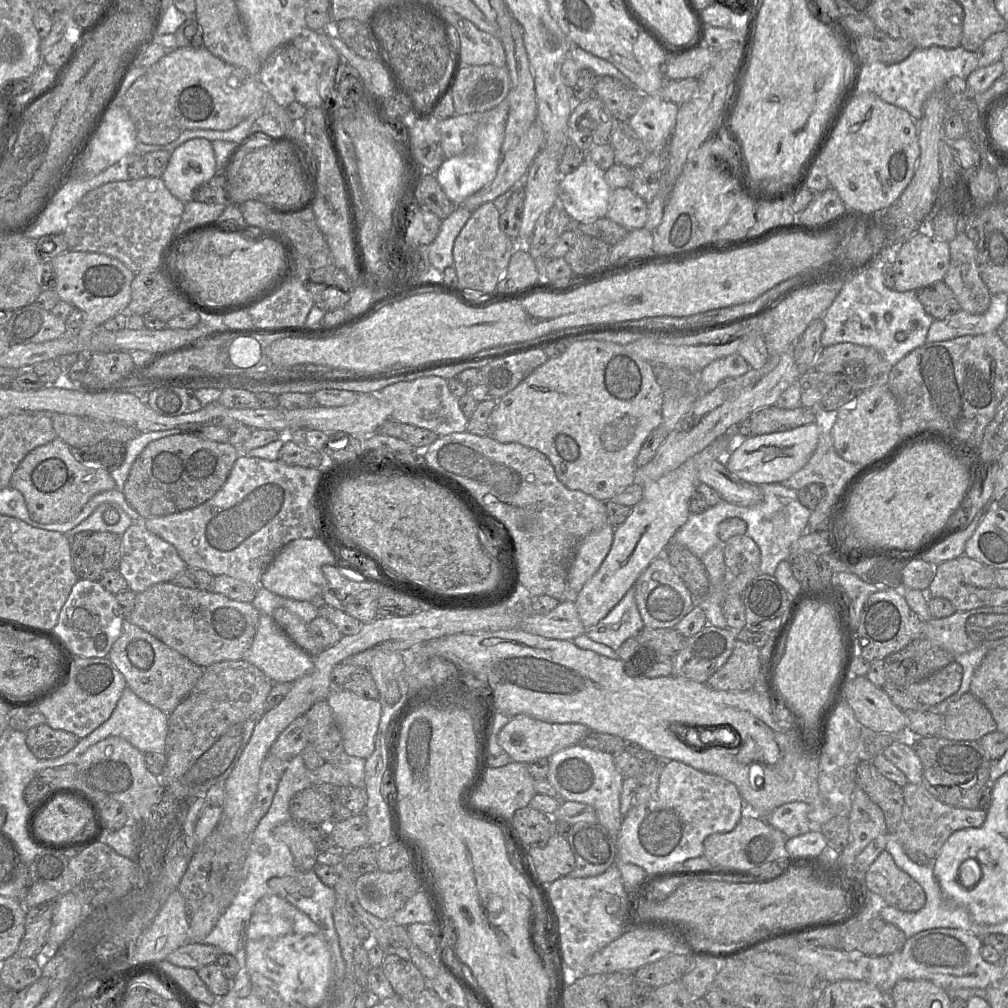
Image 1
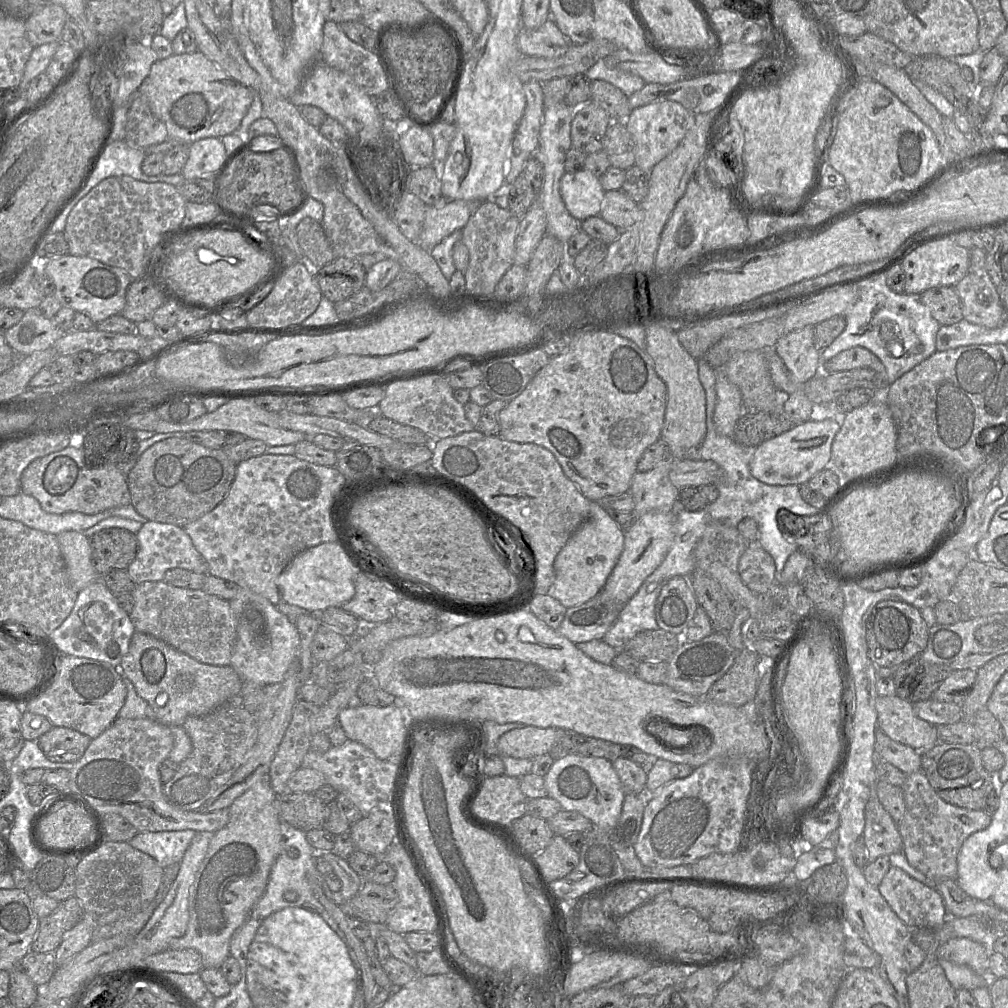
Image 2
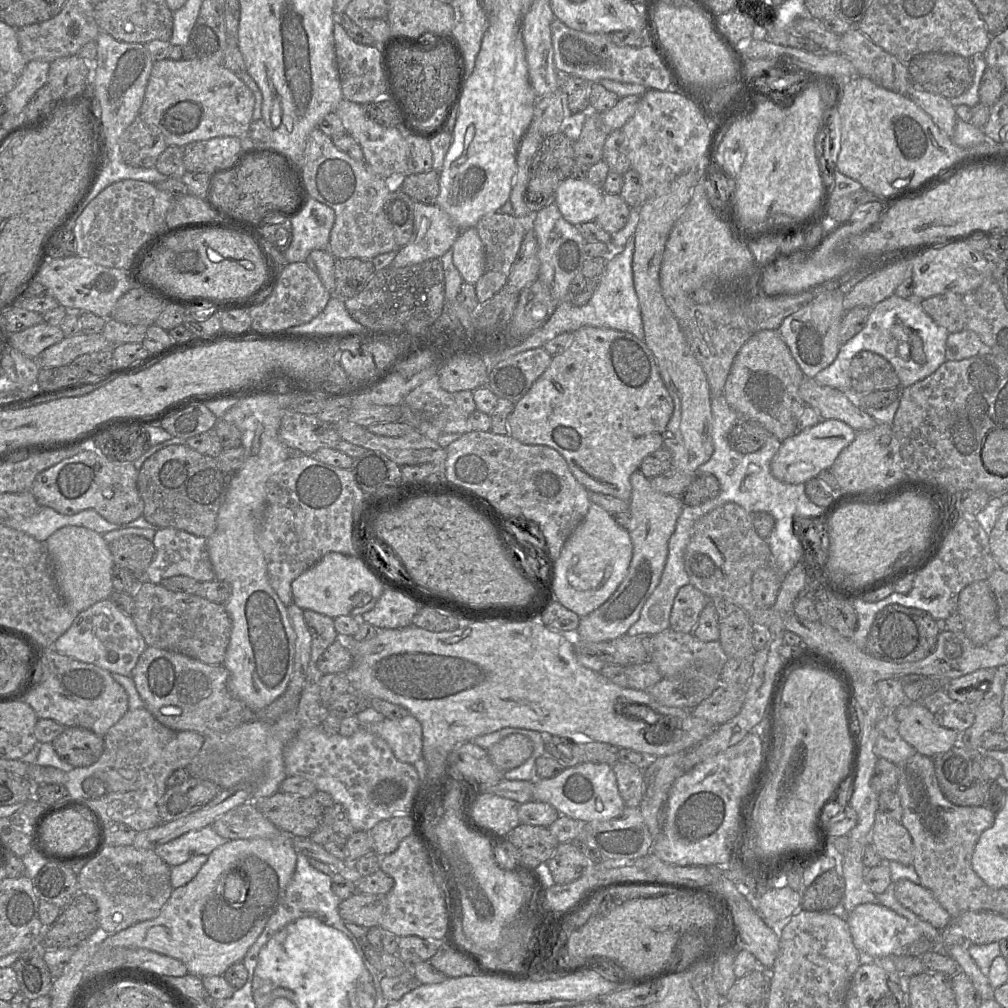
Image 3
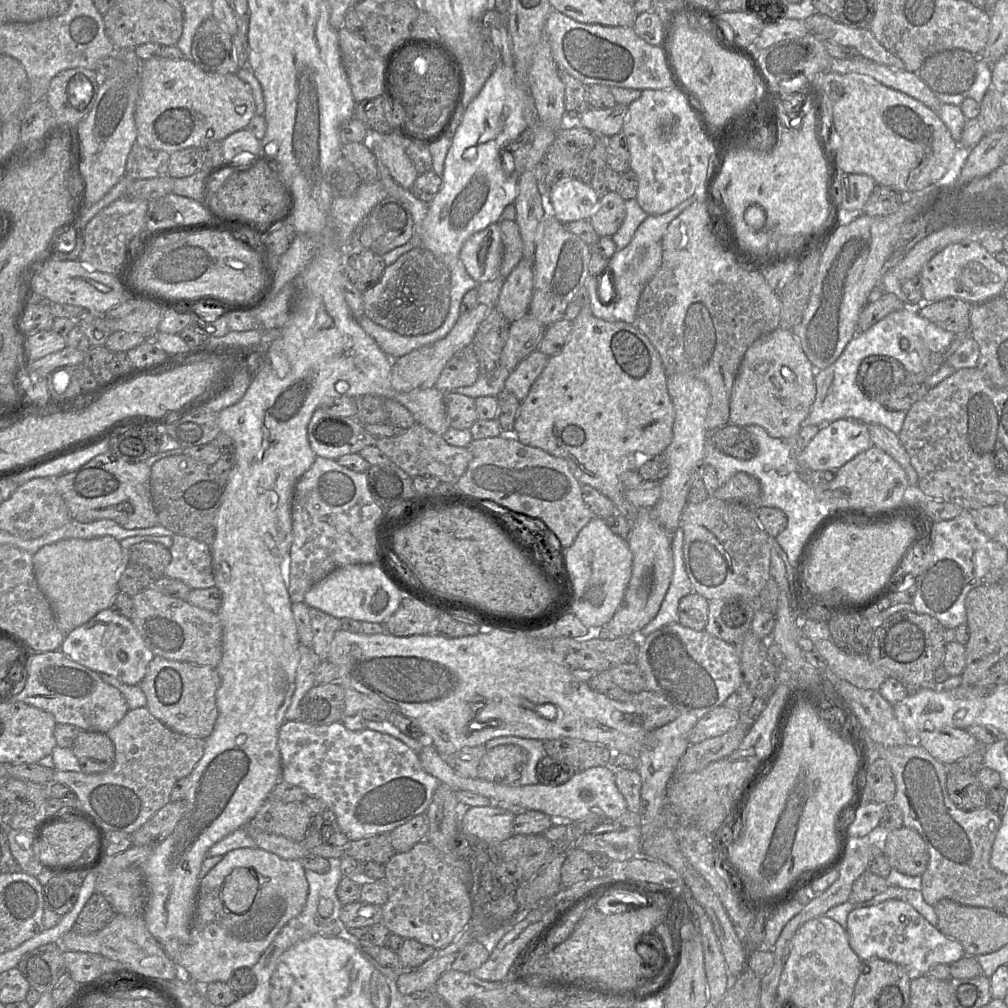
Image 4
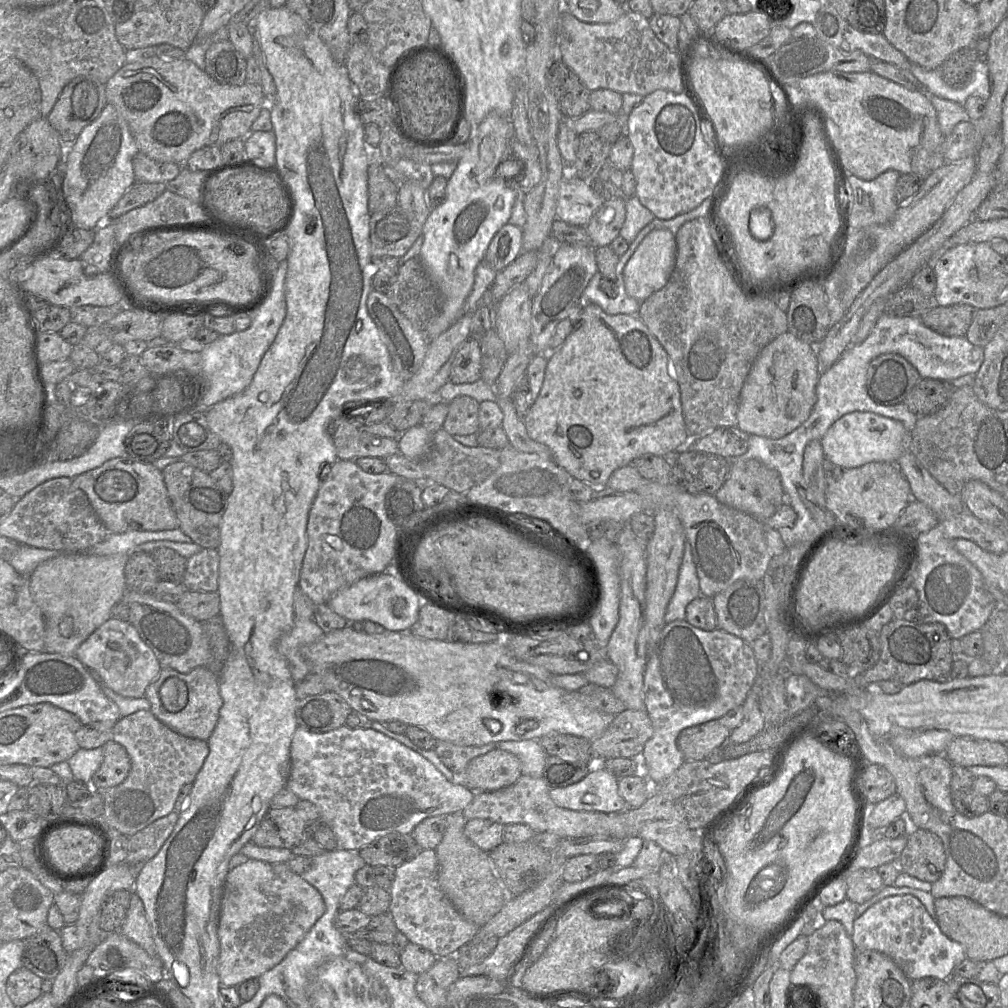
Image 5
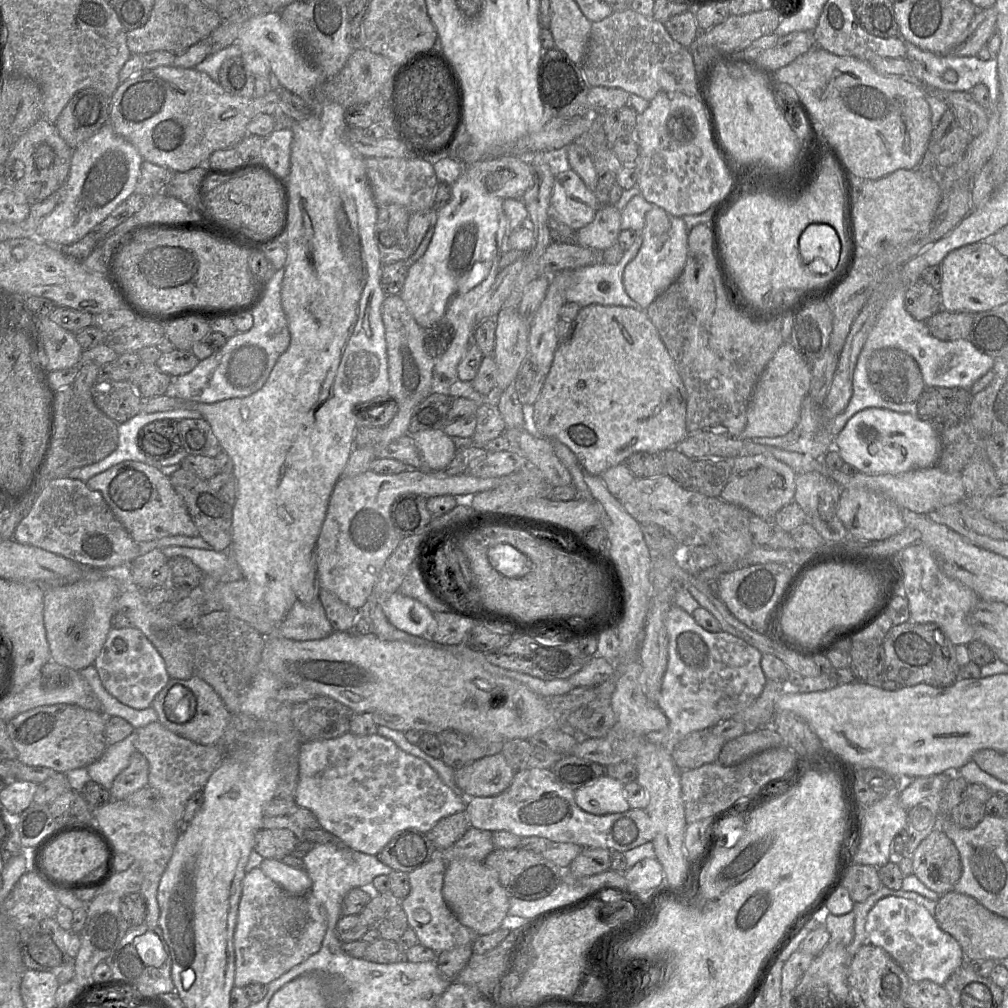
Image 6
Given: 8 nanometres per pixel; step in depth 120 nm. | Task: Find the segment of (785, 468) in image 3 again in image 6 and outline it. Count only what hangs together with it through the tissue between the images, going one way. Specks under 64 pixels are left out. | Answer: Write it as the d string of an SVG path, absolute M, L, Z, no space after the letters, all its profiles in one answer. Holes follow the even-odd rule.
M867 408L856 413L835 437L834 447L845 463L867 475L900 474L937 466L940 432L928 421L888 409Z

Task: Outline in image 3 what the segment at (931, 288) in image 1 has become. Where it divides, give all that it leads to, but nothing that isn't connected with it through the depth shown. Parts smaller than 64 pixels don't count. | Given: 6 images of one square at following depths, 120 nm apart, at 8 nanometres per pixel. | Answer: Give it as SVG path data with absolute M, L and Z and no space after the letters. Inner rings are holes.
M947 292L921 301L923 310L949 333L960 332L966 328L966 310L962 296Z

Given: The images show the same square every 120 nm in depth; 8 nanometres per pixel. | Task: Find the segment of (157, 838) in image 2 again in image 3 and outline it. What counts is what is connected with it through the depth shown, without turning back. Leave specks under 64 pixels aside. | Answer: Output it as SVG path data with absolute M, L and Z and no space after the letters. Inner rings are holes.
M211 826L193 830L156 846L153 851L170 867L183 864L194 856L209 855L227 839L218 835Z

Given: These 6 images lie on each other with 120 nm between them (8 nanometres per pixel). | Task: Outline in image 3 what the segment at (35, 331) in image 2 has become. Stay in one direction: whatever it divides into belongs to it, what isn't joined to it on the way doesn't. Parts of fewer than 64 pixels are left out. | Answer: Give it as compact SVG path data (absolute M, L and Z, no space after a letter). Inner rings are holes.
M42 322L23 331L10 334L10 345L23 355L35 359L48 347L64 339L58 326Z

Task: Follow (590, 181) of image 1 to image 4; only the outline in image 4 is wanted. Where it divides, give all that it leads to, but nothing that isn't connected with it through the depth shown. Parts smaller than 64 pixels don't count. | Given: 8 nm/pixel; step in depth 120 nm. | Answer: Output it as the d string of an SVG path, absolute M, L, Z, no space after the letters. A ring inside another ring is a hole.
M578 179L559 181L550 190L554 217L562 224L589 220L598 206L600 197L590 185Z

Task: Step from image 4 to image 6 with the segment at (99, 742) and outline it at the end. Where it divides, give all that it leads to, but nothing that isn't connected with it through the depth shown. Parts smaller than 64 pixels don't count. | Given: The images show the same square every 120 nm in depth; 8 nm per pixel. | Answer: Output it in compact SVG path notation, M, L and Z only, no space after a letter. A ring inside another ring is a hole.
M135 752L127 768L113 781L110 794L114 800L125 800L148 784L149 763L139 752Z

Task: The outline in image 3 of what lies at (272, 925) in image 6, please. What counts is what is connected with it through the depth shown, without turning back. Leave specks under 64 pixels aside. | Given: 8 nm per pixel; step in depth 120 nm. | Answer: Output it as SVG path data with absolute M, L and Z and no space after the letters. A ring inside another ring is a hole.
M287 837L227 840L208 855L208 860L190 882L173 888L170 898L155 918L108 934L101 940L100 946L148 949L180 960L189 974L201 978L223 975L229 966L242 962L283 901L296 862L297 852Z

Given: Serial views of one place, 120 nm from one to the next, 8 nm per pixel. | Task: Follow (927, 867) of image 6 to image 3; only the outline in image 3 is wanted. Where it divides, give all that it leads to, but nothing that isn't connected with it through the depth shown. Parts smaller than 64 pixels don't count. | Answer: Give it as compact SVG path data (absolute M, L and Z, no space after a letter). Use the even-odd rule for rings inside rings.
M880 810L875 814L871 844L882 861L912 865L913 843L908 830Z

